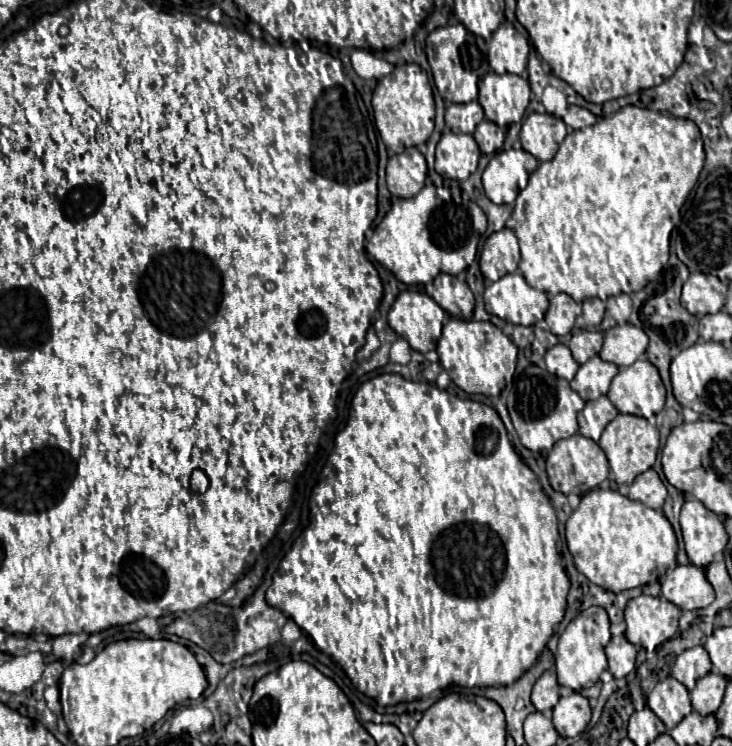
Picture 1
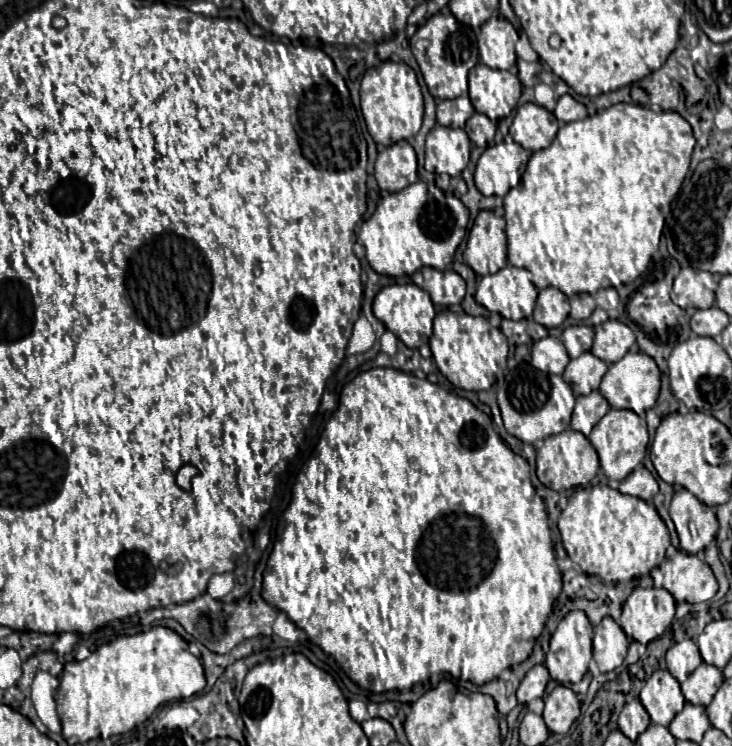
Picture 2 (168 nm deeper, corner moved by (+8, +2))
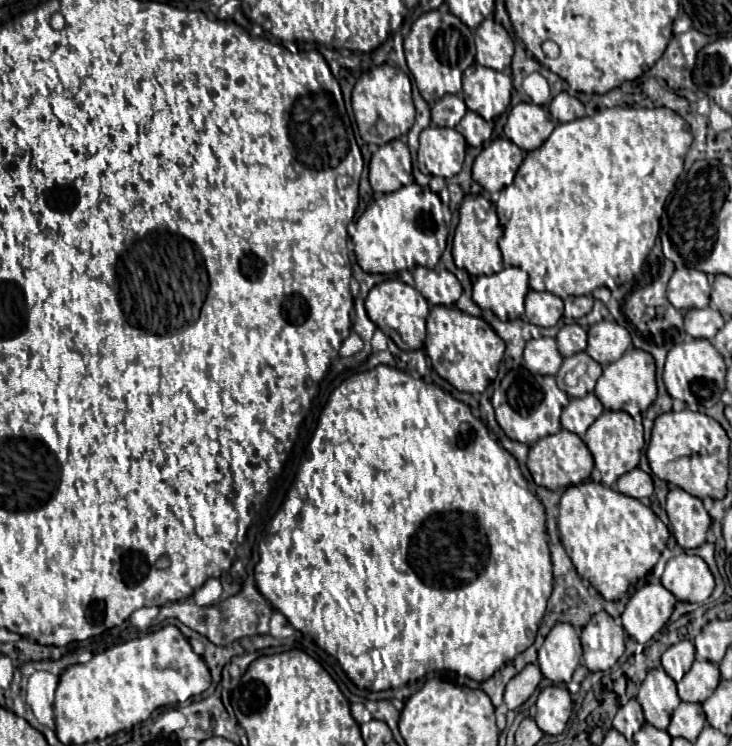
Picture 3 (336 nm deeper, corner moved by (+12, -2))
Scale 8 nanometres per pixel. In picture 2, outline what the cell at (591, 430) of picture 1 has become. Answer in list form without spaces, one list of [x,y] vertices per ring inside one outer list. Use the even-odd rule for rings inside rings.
[[[590,392],[586,396],[578,396],[576,398],[576,406],[574,406],[574,412],[572,412],[572,430],[578,430],[582,432],[584,436],[590,434],[590,430],[594,428],[594,424],[610,410],[610,404],[608,400],[598,392]]]

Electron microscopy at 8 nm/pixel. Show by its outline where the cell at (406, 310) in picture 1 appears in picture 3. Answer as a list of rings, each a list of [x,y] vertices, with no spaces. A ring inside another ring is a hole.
[[[386,280],[382,284],[376,284],[366,298],[366,312],[370,320],[396,342],[398,348],[418,350],[424,346],[428,302],[424,300],[424,296],[420,296],[420,292],[416,292],[416,288],[400,280]]]

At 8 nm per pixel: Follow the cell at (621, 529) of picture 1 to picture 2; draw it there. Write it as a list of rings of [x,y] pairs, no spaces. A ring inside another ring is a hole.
[[[604,484],[574,490],[560,514],[558,528],[570,560],[584,572],[596,574],[602,582],[614,584],[650,574],[664,560],[670,546],[668,528],[654,506]]]

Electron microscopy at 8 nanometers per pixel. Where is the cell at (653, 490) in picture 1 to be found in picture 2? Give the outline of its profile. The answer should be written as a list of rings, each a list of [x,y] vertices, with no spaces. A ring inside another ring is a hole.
[[[640,464],[634,472],[630,472],[618,486],[618,490],[622,494],[628,494],[628,496],[636,496],[636,498],[642,498],[642,500],[650,500],[658,494],[658,482],[656,478]]]

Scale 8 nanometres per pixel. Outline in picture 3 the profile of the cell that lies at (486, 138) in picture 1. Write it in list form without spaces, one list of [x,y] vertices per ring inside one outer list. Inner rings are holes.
[[[466,112],[464,120],[460,120],[456,130],[466,138],[470,146],[484,146],[491,138],[493,122],[484,120],[476,112]]]

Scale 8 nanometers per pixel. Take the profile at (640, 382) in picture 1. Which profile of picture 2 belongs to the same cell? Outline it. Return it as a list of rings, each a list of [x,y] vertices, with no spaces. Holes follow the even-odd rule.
[[[628,352],[622,360],[608,366],[608,372],[604,374],[602,384],[600,384],[600,392],[602,392],[602,396],[608,400],[608,404],[612,408],[634,410],[638,416],[644,418],[646,410],[650,410],[658,400],[660,370],[658,370],[656,362],[648,354],[644,354],[644,352]]]

